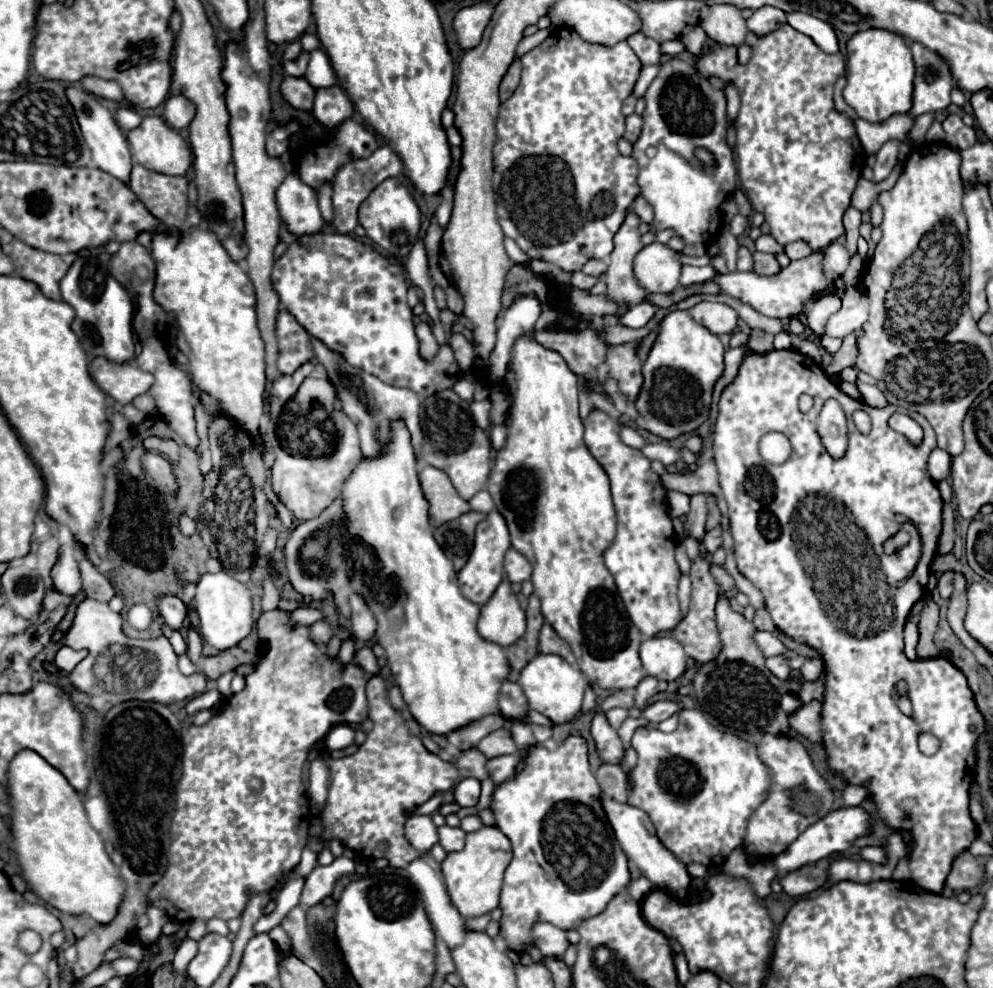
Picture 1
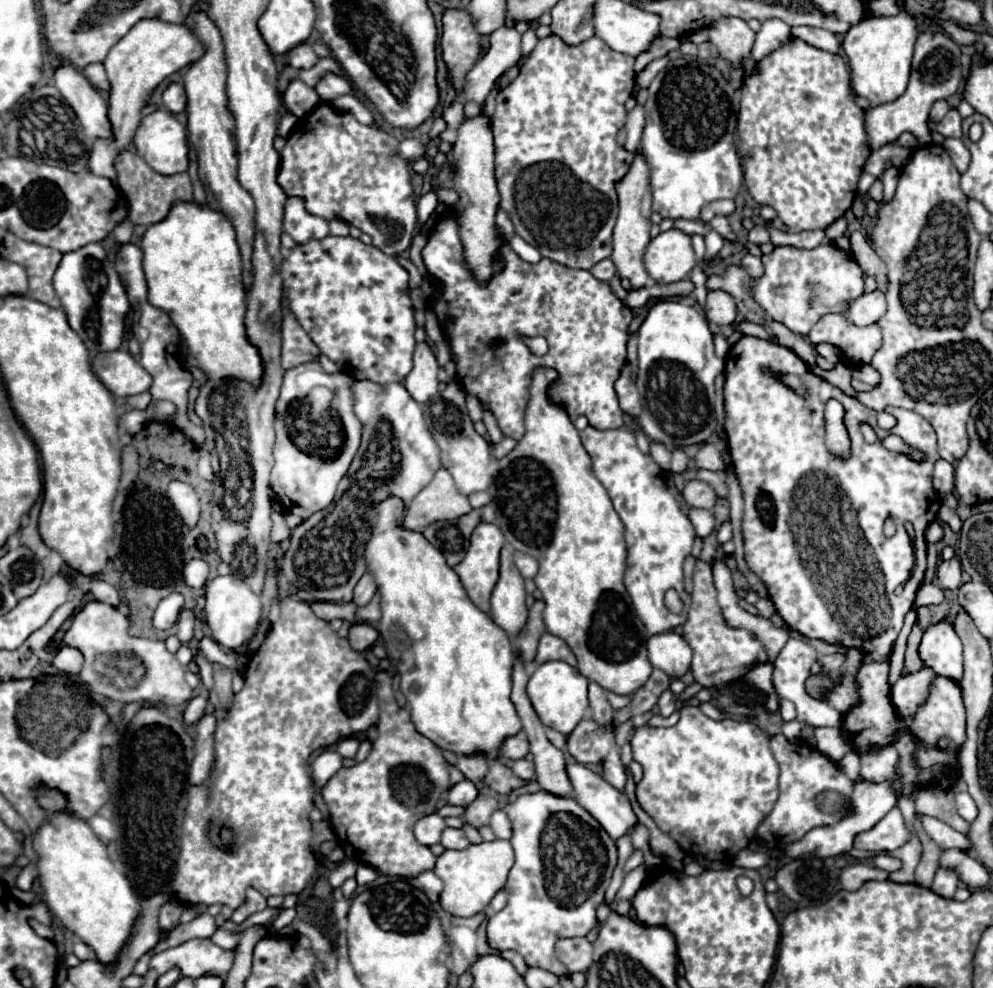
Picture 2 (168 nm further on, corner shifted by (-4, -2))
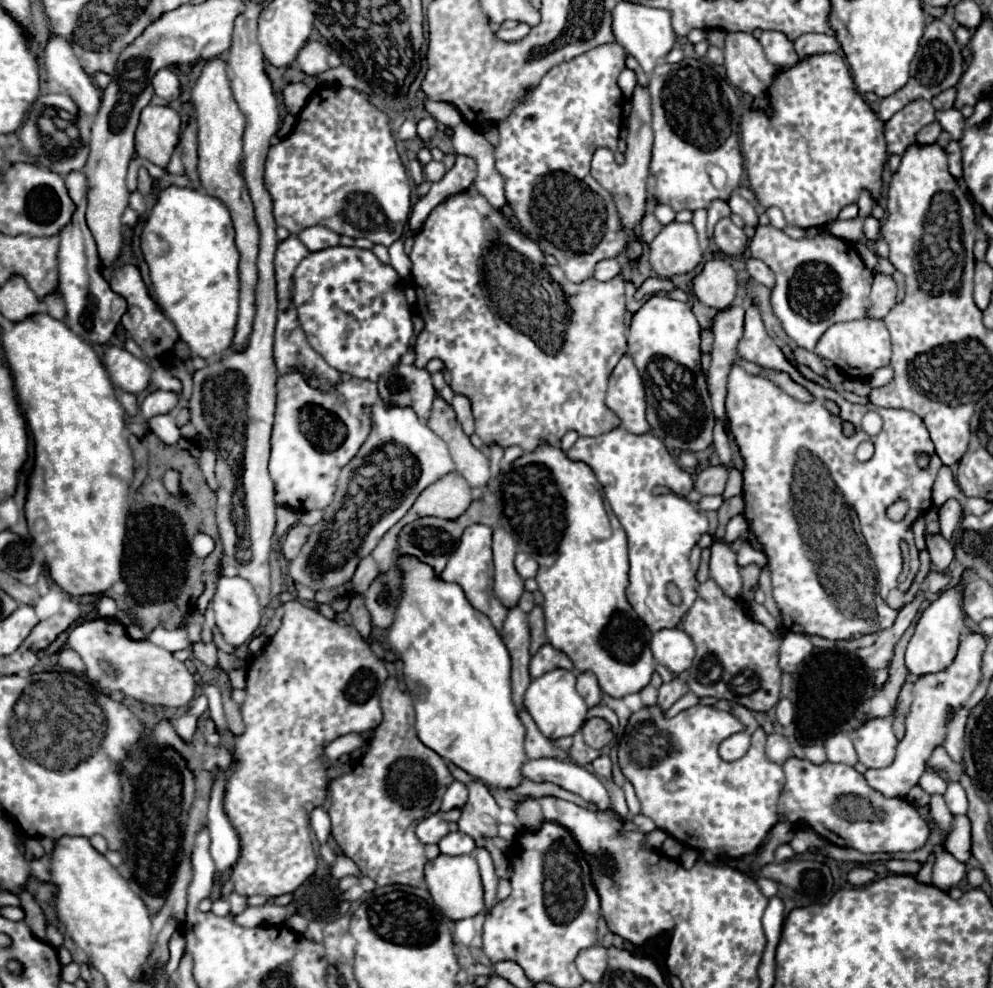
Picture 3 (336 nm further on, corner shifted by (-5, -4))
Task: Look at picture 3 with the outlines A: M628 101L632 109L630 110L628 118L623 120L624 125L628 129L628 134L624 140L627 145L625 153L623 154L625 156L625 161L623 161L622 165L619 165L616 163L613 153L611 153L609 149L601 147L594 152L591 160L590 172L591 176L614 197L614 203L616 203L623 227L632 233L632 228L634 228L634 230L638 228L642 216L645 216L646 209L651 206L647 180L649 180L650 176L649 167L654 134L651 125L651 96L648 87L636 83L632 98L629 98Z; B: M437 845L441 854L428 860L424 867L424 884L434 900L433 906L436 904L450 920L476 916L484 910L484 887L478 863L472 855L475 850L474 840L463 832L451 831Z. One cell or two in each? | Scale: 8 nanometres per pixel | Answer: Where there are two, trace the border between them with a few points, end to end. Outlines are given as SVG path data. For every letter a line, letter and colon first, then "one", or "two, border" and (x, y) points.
A: one
B: two, border (441, 854), (456, 855), (471, 855)

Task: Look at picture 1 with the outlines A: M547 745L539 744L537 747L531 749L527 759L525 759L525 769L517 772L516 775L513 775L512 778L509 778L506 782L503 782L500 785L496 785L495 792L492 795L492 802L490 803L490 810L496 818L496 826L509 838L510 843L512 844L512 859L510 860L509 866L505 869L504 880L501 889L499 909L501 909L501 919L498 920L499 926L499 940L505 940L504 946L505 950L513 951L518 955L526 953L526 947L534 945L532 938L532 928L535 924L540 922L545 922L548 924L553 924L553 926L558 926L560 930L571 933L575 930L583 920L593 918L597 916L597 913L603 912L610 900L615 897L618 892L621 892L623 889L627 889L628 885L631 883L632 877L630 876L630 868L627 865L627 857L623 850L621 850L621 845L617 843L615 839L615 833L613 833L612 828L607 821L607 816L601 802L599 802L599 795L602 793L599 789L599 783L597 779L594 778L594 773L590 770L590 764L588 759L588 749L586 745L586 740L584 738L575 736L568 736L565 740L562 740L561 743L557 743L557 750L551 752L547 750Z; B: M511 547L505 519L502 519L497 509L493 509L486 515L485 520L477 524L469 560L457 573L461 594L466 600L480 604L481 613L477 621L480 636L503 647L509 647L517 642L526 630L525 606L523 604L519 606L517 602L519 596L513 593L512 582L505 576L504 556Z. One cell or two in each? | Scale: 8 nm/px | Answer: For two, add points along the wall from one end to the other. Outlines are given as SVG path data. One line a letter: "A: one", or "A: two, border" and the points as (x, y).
A: one
B: two, border (504, 575), (488, 600), (480, 605)

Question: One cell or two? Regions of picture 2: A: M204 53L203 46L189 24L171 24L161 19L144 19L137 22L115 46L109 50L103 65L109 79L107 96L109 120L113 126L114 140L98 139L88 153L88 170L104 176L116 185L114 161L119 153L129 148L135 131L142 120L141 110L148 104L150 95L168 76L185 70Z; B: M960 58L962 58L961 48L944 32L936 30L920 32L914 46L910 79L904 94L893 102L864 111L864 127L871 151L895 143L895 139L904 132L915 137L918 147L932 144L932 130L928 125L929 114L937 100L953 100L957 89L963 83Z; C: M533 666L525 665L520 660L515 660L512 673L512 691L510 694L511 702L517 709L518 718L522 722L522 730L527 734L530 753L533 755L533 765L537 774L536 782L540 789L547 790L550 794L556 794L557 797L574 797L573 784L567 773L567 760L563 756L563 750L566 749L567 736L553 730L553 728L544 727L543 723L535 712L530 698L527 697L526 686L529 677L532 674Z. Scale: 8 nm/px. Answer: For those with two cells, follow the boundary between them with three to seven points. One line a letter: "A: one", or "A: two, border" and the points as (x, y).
A: one
B: one
C: two, border (546, 727), (544, 730), (546, 737), (562, 750)

